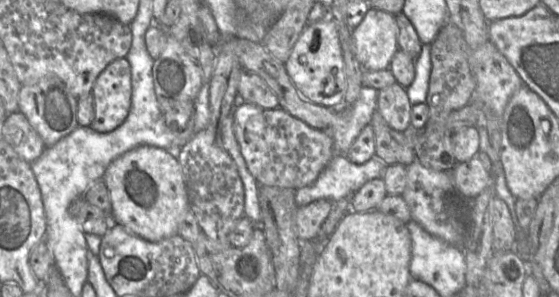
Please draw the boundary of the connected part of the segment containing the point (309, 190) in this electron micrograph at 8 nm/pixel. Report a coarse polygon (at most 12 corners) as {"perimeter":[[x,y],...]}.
{"perimeter":[[334,155],[318,178],[295,191],[297,207],[350,198],[381,178],[385,162]]}

